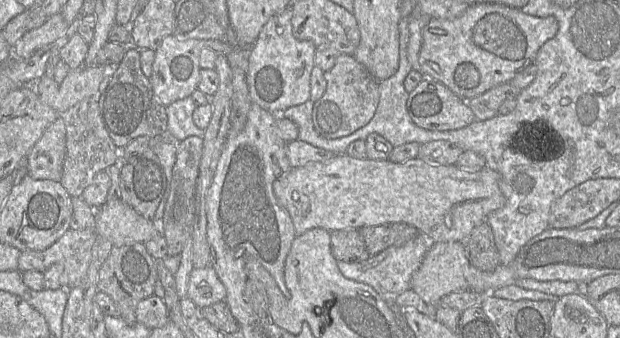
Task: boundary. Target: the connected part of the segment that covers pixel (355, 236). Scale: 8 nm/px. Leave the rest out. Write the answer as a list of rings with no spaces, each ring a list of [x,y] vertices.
[[[358,229],[331,232],[331,251],[336,261],[346,263],[359,263],[370,257]]]

